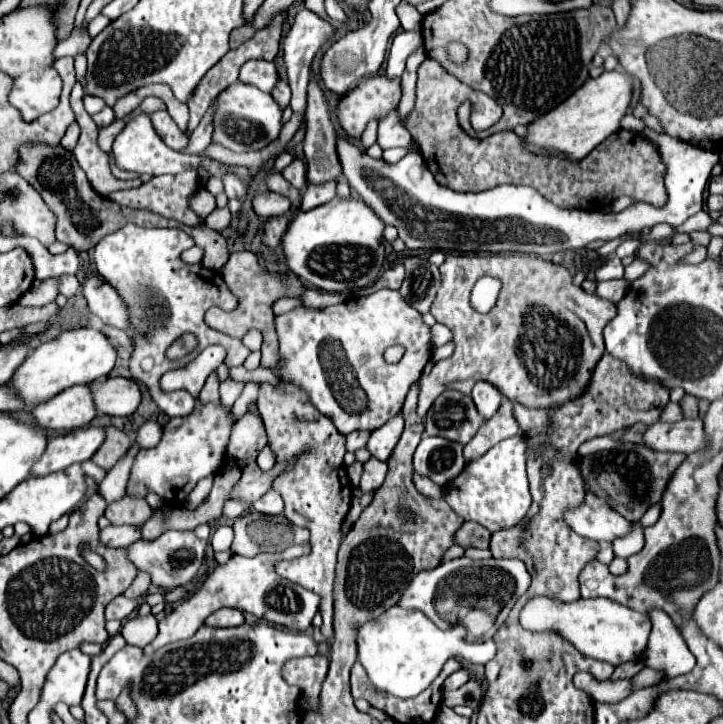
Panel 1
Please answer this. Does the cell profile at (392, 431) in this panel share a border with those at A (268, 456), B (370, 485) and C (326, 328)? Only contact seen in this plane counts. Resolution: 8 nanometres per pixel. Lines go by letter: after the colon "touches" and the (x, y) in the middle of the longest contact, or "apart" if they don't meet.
A: apart
B: touches (378, 458)
C: touches (385, 423)

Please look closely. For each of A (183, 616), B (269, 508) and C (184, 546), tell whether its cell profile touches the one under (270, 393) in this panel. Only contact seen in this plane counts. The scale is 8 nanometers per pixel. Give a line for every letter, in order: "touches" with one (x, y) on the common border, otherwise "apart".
A: touches (296, 582)
B: touches (281, 498)
C: apart

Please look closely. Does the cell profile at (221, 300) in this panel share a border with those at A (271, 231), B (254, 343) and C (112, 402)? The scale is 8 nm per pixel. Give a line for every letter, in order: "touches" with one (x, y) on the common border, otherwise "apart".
A: apart
B: touches (245, 345)
C: touches (135, 379)

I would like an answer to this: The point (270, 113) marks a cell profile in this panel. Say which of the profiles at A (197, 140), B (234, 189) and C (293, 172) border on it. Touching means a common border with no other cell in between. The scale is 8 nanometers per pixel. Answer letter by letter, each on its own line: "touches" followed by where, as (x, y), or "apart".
A: touches (213, 122)
B: apart
C: apart

